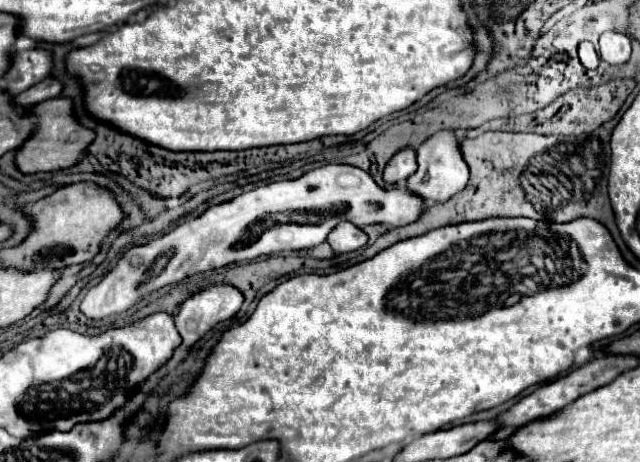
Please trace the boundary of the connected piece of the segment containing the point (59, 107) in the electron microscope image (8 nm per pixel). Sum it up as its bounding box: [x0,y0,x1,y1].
[16,97,94,173]

